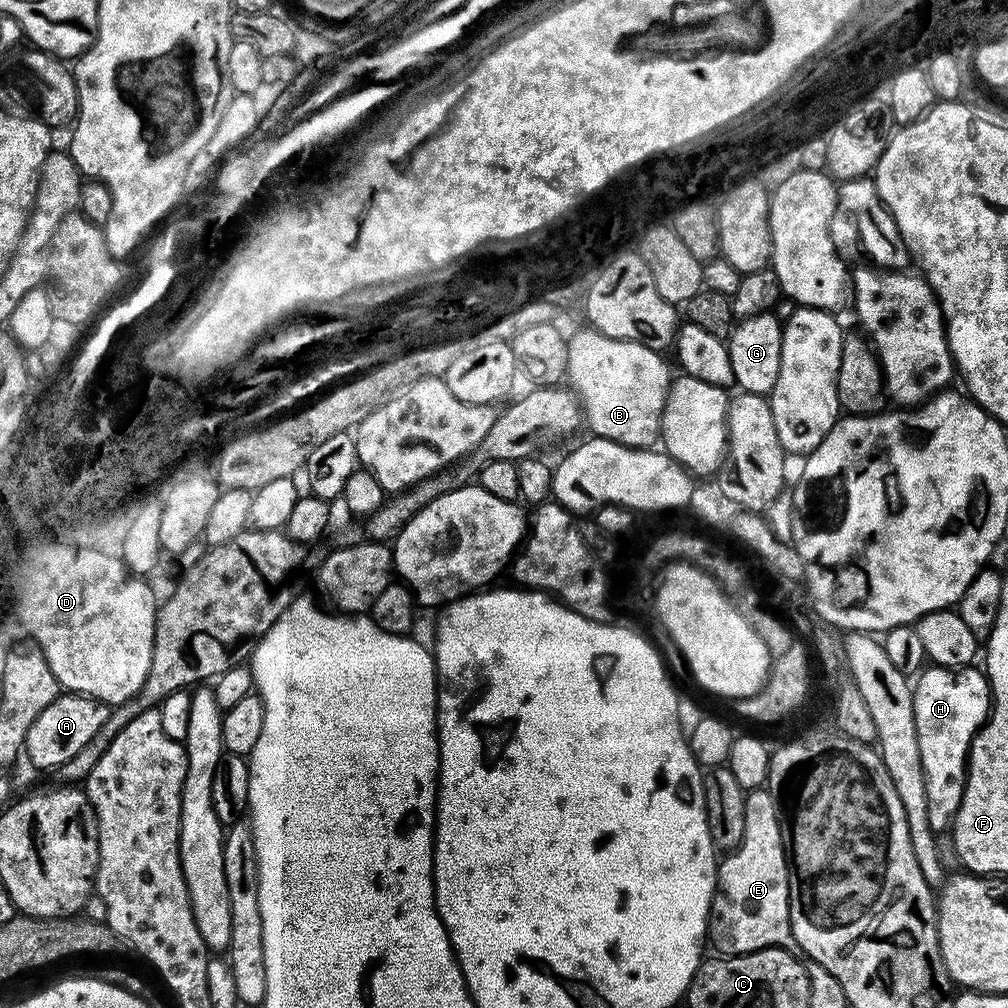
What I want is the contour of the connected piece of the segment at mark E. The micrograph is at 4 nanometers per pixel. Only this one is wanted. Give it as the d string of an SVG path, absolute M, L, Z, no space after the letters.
M767 790L745 795L745 833L739 845L719 861L716 892L708 911L707 939L725 956L741 956L763 948L796 948L790 926L788 862L776 799Z

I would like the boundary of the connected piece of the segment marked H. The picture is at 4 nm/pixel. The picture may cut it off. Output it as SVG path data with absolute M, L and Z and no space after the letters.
M928 666L914 680L914 726L918 730L918 754L922 758L930 826L934 830L947 829L956 819L956 811L964 797L972 741L976 739L976 733L985 727L993 707L992 685L987 675L977 668Z

